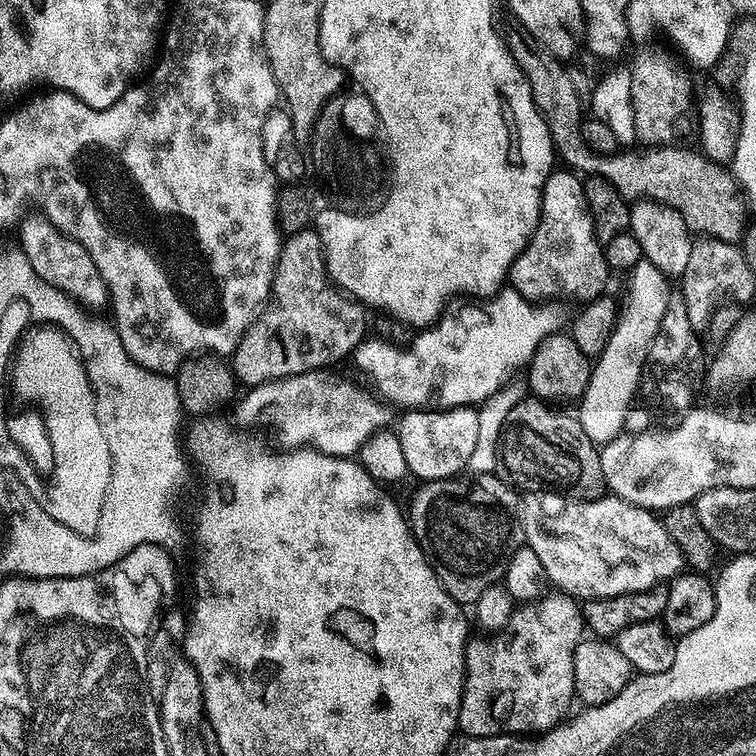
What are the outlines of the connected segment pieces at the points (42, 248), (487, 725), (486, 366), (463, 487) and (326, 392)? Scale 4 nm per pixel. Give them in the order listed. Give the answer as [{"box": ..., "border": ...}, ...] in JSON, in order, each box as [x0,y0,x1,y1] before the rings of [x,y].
[{"box":[19,216,109,310],"border":[[[40,216],[25,219],[19,227],[19,232],[19,251],[24,253],[29,266],[34,270],[34,274],[38,274],[38,278],[42,278],[42,282],[50,282],[51,287],[66,294],[85,310],[109,307],[106,282],[102,274],[98,274],[98,266],[94,266],[94,258],[90,258],[90,254],[77,240],[71,240],[66,233],[58,230],[51,222]]]},{"box":[459,594,586,737],"border":[[[548,594],[531,606],[517,607],[509,621],[507,631],[491,639],[494,641],[476,640],[476,638],[469,639],[468,648],[464,651],[464,669],[466,671],[466,677],[464,681],[462,706],[460,707],[459,731],[463,733],[463,735],[515,737],[517,735],[516,732],[539,732],[539,734],[544,734],[555,728],[557,724],[561,723],[561,721],[569,715],[568,707],[574,704],[574,697],[576,694],[576,687],[574,686],[574,650],[579,646],[582,637],[585,635],[586,625],[581,605],[577,603],[573,597],[563,594],[555,595],[556,596]]]},{"box":[354,286,566,410],"border":[[[505,286],[487,298],[453,298],[433,323],[415,333],[416,337],[405,348],[388,340],[366,338],[356,348],[354,361],[361,374],[368,376],[373,384],[375,395],[389,405],[401,404],[404,410],[420,410],[433,396],[440,408],[479,406],[527,369],[534,350],[538,350],[547,336],[565,327],[566,316],[564,320],[564,312],[556,304],[559,303],[533,302],[511,286]]]},{"box":[406,472,526,606],"border":[[[481,472],[468,479],[472,480],[453,478],[423,481],[412,498],[412,505],[406,508],[412,537],[420,543],[420,549],[426,554],[441,584],[462,606],[475,605],[488,587],[499,585],[505,579],[512,555],[526,544],[522,500],[517,489],[490,472]]]},{"box":[235,370,389,457],"border":[[[320,370],[303,372],[248,388],[245,396],[235,401],[235,427],[269,428],[280,450],[313,448],[327,456],[355,457],[362,442],[389,423],[389,409],[371,391],[363,392],[356,384],[324,375],[328,374]]]}]

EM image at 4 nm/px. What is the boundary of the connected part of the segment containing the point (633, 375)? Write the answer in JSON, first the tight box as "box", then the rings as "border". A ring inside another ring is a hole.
{"box":[578,260,674,446],"border":[[[640,260],[627,273],[628,289],[624,292],[624,304],[619,305],[614,334],[610,334],[610,342],[606,342],[606,350],[595,357],[590,382],[583,396],[578,401],[578,419],[582,430],[586,430],[592,443],[603,446],[608,441],[625,431],[624,419],[628,416],[628,407],[632,404],[636,392],[641,391],[644,369],[648,363],[648,351],[662,326],[662,317],[666,314],[666,306],[674,295],[669,277],[658,270],[648,260]]]}

